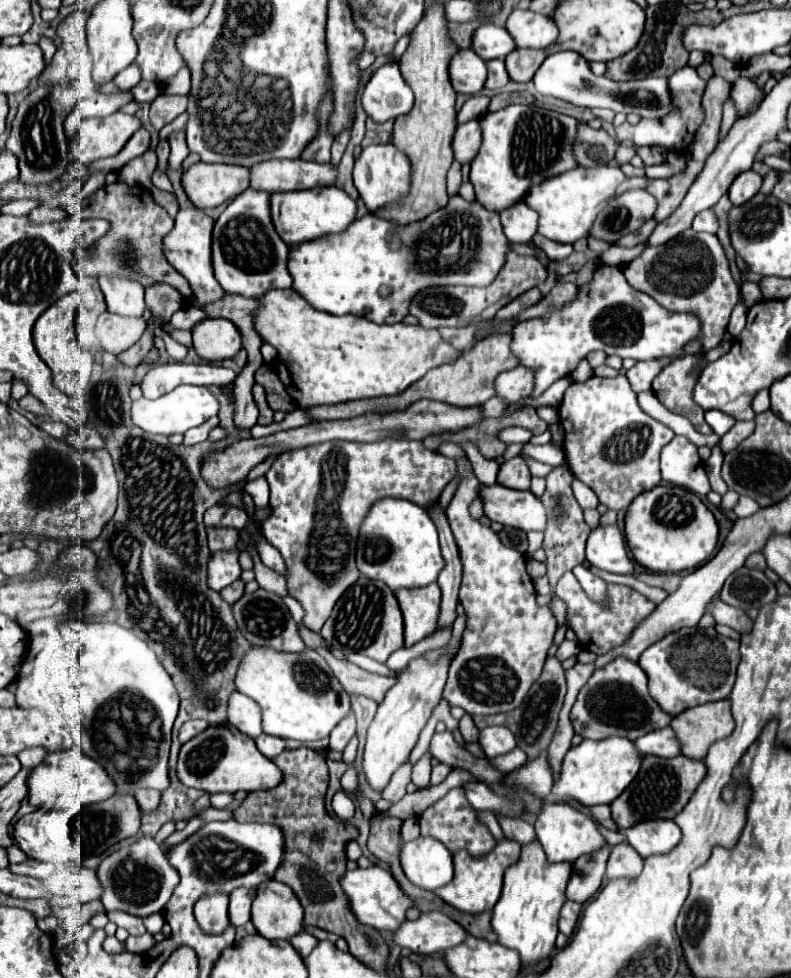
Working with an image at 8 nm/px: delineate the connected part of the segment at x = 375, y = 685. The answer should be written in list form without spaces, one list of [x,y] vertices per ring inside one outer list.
[[[317,649],[317,651],[327,659],[335,677],[339,679],[339,683],[349,695],[363,695],[363,697],[373,699],[375,703],[381,703],[385,699],[385,693],[395,685],[393,677],[381,677],[381,675],[367,673],[349,661],[335,659],[335,655],[329,653],[327,649]]]

